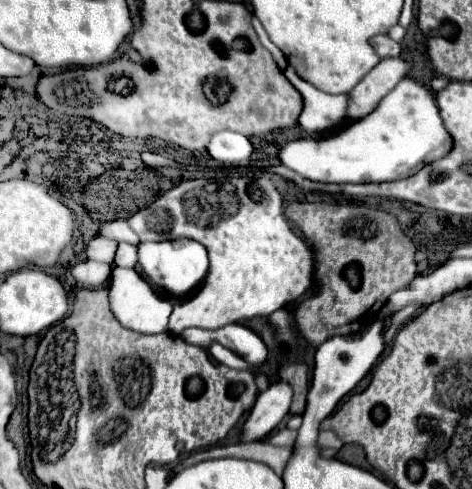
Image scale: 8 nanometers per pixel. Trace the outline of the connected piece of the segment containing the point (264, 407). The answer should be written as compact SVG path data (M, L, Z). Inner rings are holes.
M273 383L267 391L257 395L257 401L245 419L239 443L253 443L265 439L289 413L293 391L287 383Z

